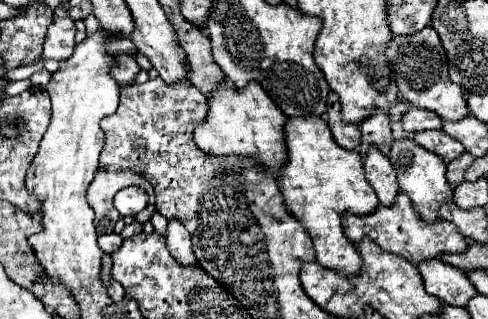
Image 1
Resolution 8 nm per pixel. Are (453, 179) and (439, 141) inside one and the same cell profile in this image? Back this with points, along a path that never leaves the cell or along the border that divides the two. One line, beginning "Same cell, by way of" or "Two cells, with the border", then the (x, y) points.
Two cells, with the border (446, 164), (448, 164), (450, 161), (453, 161), (454, 159), (457, 159), (458, 157), (461, 157), (465, 152)

